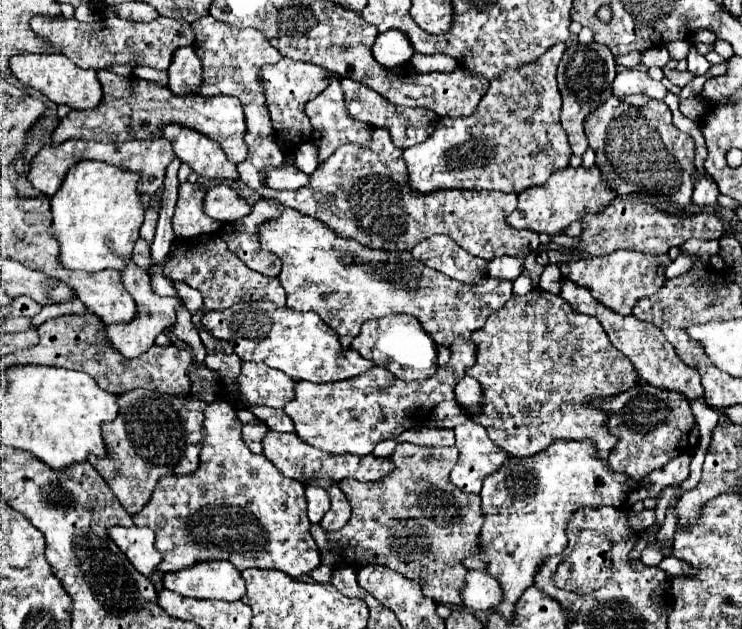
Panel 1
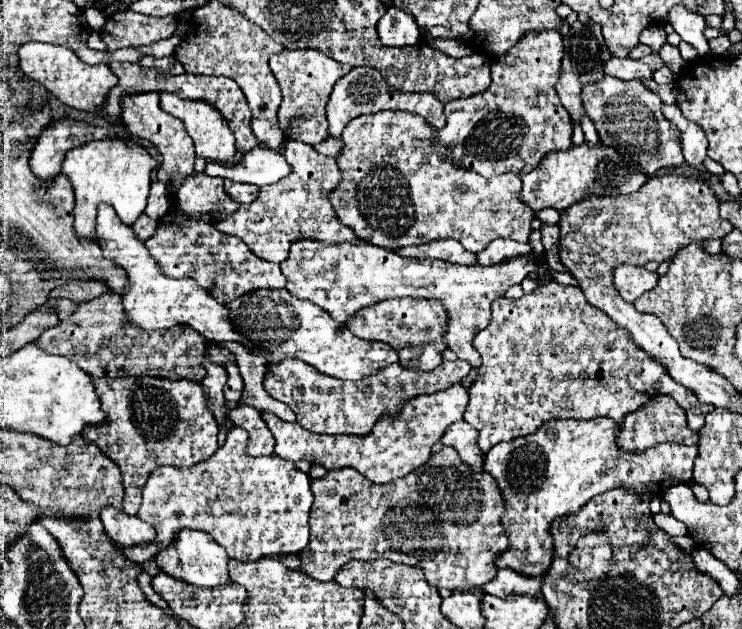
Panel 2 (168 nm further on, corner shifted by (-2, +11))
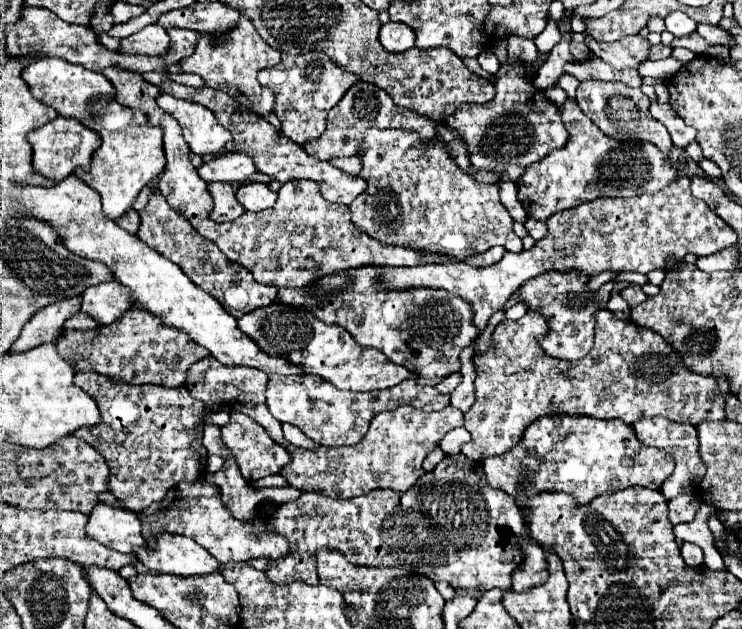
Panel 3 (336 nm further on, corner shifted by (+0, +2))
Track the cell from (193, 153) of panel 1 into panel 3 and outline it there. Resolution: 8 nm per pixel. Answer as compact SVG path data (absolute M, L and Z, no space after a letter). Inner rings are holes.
M161 94L157 98L157 104L179 122L191 152L199 156L219 154L225 150L225 144L231 140L231 132L225 130L217 122L215 114L201 104L177 100L169 94Z

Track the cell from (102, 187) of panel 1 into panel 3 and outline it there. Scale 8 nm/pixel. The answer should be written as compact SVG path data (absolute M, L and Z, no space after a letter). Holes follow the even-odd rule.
M37 58L23 70L23 80L33 96L55 108L59 116L75 118L101 136L101 146L95 150L89 170L77 170L75 176L101 194L103 214L107 218L117 220L127 214L141 188L157 178L165 168L161 128L151 126L143 112L117 104L113 84L101 72L73 66L67 60Z

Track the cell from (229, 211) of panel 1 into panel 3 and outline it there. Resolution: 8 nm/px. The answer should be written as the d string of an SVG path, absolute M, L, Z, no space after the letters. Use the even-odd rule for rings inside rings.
M245 184L237 190L239 204L249 212L261 212L275 204L277 194L267 184Z

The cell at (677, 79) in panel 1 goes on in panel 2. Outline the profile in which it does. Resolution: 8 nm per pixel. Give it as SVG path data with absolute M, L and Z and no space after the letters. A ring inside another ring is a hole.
M650 25L640 34L639 42L649 45L649 47L653 49L653 53L658 54L666 38L667 34L663 27L658 25Z

